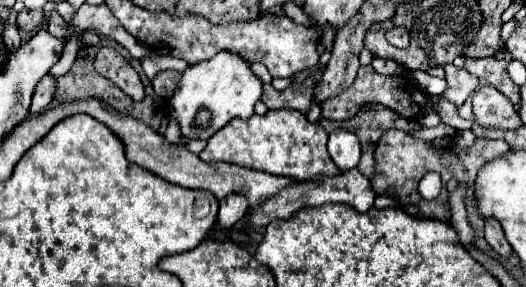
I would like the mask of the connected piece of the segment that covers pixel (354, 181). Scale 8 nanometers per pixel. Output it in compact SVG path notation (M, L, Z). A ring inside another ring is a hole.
M349 169L349 171L343 171L343 173L335 175L335 177L319 177L319 179L309 179L309 181L295 181L295 185L289 185L287 189L281 189L277 193L277 197L267 199L259 209L253 211L251 225L259 227L259 225L271 223L273 219L289 219L299 209L319 207L323 203L345 203L345 205L351 205L353 209L357 209L359 213L365 213L373 205L373 199L375 199L375 193L371 189L369 179L363 177L357 169Z

